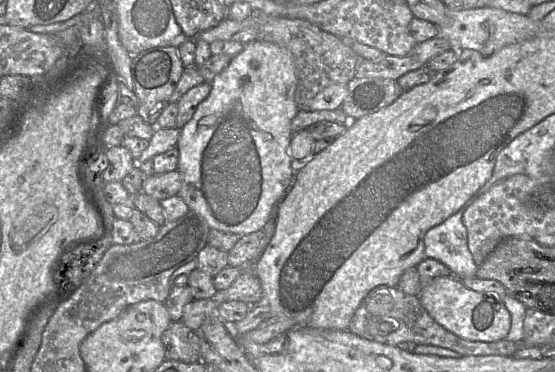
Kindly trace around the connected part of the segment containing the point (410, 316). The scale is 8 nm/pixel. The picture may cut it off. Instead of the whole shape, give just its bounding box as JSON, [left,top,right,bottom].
[348,285,523,356]

